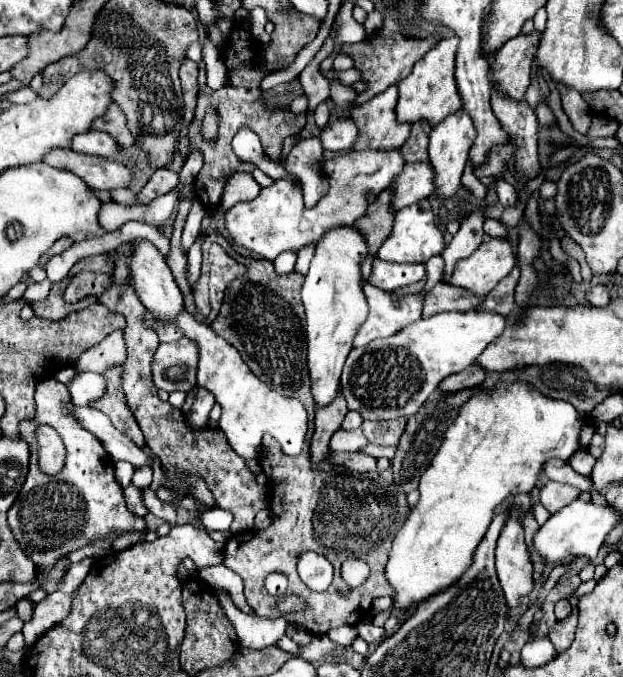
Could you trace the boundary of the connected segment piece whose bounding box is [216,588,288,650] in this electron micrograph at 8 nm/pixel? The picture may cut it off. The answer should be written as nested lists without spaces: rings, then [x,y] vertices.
[[[216,588],[216,596],[218,596],[222,610],[226,612],[226,616],[236,628],[240,646],[262,650],[266,646],[276,644],[286,634],[288,622],[284,618],[270,620],[270,618],[260,618],[256,614],[244,614],[234,606],[230,592],[220,590],[220,588]]]

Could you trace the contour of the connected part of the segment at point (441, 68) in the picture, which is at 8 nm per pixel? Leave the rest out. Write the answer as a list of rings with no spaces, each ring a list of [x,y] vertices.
[[[444,38],[438,42],[424,58],[414,64],[412,74],[408,74],[400,84],[400,100],[396,114],[400,122],[418,122],[420,118],[430,124],[438,124],[448,114],[462,108],[462,98],[458,98],[458,86],[454,82],[454,54],[458,50],[458,38]]]

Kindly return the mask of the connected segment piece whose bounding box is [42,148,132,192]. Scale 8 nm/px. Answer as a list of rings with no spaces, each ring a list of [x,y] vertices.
[[[56,148],[50,154],[42,158],[46,164],[62,170],[72,170],[82,180],[86,180],[92,188],[98,190],[116,190],[116,188],[130,188],[132,186],[132,174],[126,166],[120,166],[116,162],[106,162],[106,158],[100,156],[88,156],[78,154],[74,150],[62,150]]]

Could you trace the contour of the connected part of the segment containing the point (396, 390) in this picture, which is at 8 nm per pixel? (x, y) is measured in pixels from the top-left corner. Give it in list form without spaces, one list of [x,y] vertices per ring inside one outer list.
[[[480,310],[442,312],[418,320],[390,338],[354,348],[344,364],[340,384],[348,408],[358,410],[364,420],[390,420],[416,414],[438,388],[440,380],[472,366],[482,350],[502,336],[502,330],[506,330],[506,316],[502,314]]]

